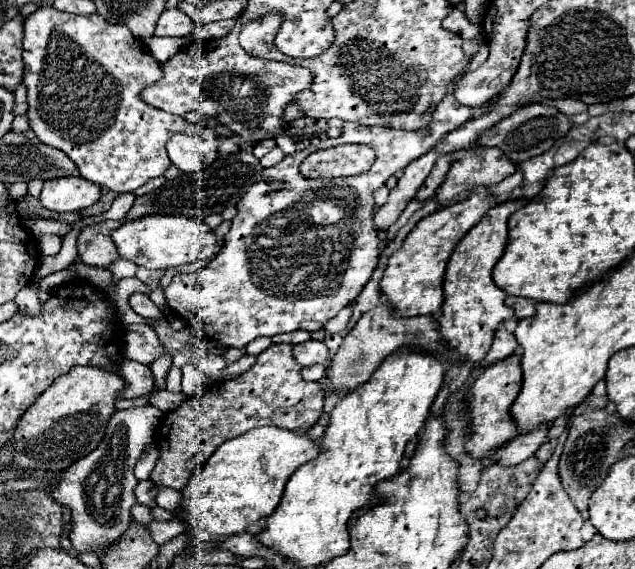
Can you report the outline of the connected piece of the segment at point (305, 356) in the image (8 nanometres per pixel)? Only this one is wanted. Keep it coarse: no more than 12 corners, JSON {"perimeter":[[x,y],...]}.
{"perimeter":[[308,340],[294,346],[300,366],[324,364],[328,348],[324,342]]}

